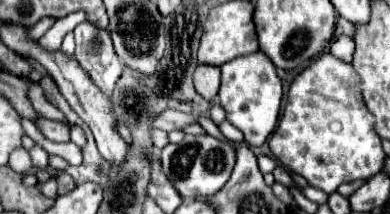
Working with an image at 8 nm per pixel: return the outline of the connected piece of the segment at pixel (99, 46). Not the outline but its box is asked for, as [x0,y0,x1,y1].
[74,23,124,99]

